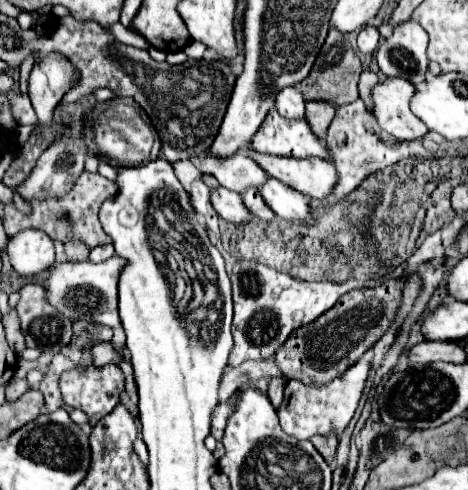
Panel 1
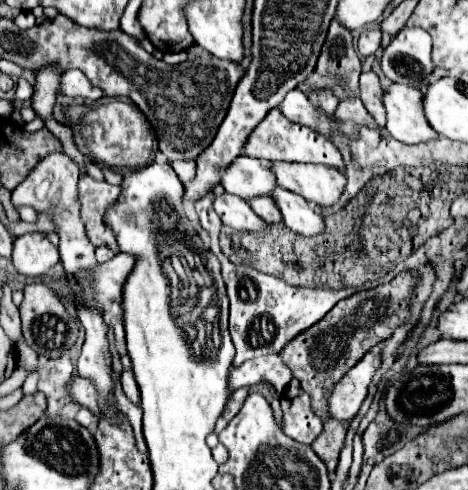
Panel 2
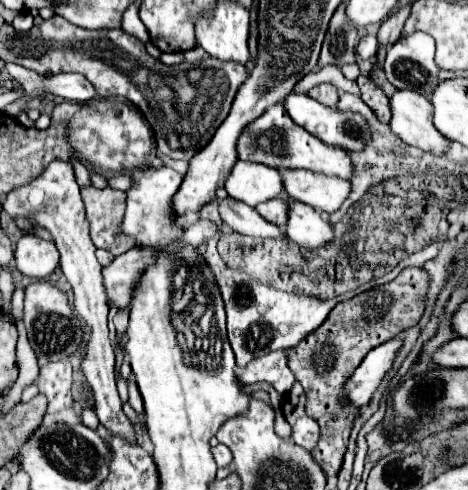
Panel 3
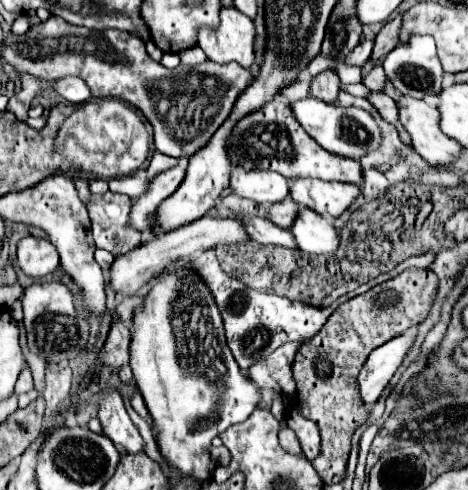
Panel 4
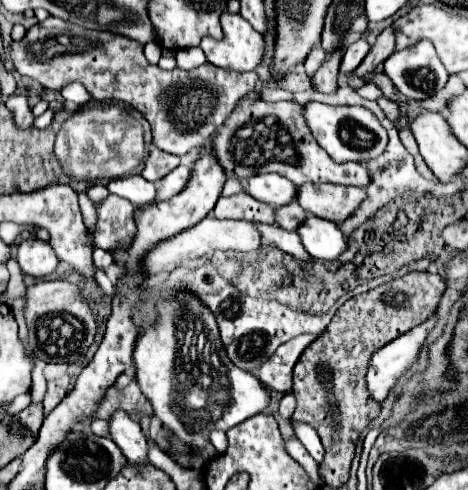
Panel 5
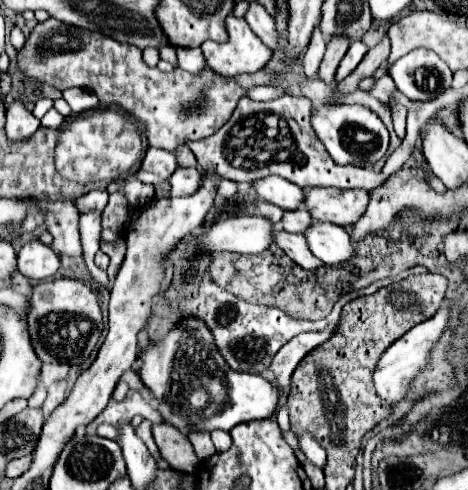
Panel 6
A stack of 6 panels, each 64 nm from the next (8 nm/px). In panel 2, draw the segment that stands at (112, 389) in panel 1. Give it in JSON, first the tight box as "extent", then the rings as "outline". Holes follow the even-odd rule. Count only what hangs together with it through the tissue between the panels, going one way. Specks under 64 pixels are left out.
{"extent":[70,378,100,416],"outline":[[[74,378],[70,382],[70,396],[84,408],[90,408],[96,416],[100,416],[100,412],[96,412],[96,388],[92,388],[92,384],[88,384],[88,380],[84,378]]]}

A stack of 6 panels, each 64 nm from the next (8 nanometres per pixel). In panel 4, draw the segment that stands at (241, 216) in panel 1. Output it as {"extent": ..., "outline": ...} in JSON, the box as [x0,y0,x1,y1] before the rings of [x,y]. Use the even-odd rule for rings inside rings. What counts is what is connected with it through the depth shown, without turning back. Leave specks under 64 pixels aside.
{"extent":[242,218,298,250],"outline":[[[242,218],[242,222],[244,222],[244,226],[248,226],[248,232],[256,242],[276,244],[282,248],[298,250],[298,244],[296,244],[290,230],[284,230],[284,228],[272,224],[270,220],[264,220],[264,218]]]}

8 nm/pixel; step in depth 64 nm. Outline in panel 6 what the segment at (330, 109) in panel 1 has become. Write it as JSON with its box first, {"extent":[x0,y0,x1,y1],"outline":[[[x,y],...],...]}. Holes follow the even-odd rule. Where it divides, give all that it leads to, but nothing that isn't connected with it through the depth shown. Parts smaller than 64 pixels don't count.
{"extent":[320,36,350,84],"outline":[[[332,36],[328,40],[328,48],[320,66],[320,80],[326,84],[334,84],[334,74],[336,68],[340,64],[340,60],[344,58],[346,50],[350,48],[350,38],[348,36]]]}

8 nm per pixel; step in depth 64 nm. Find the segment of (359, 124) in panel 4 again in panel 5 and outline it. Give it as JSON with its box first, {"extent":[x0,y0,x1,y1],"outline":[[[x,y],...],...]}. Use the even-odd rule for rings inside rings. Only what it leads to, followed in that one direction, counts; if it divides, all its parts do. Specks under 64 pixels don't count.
{"extent":[304,102,388,164],"outline":[[[306,102],[304,118],[306,118],[306,124],[312,130],[316,142],[338,164],[342,164],[342,162],[364,164],[366,160],[378,158],[388,144],[386,128],[364,106],[330,106],[330,104],[320,104],[320,102]]]}

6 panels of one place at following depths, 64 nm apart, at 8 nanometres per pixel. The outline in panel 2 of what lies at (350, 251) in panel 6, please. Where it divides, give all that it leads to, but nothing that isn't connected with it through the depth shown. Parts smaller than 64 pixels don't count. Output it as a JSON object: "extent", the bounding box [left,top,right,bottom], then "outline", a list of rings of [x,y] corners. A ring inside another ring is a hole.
{"extent":[272,186,324,238],"outline":[[[278,186],[276,192],[272,192],[272,198],[276,200],[284,216],[284,224],[294,234],[304,238],[314,238],[324,232],[322,214],[318,214],[306,200],[302,200],[302,196],[296,196],[294,192],[288,192]]]}

